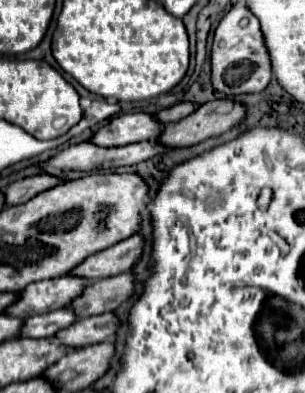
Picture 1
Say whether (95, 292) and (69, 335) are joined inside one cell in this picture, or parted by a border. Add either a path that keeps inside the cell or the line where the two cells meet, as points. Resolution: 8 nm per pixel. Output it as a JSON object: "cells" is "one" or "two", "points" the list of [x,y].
{"cells":"two","points":[[79,319],[81,317],[87,318],[88,316],[95,316],[105,314],[108,312],[114,312]]}

